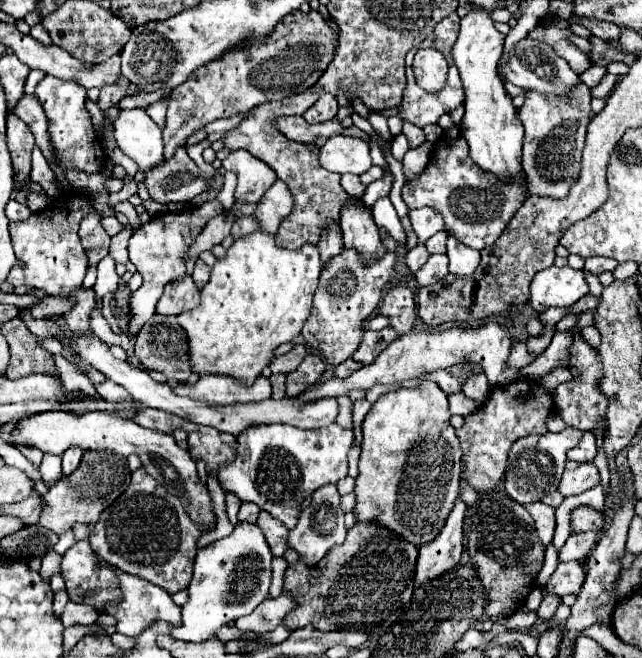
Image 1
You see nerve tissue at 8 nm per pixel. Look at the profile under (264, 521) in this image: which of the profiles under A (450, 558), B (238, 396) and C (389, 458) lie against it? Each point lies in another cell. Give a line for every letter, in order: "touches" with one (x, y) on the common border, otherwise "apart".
A: apart
B: apart
C: apart

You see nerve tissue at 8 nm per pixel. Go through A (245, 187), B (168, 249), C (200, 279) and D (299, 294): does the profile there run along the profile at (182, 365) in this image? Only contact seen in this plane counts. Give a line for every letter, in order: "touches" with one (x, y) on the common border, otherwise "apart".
A: apart
B: touches (144, 323)
C: apart
D: touches (186, 342)

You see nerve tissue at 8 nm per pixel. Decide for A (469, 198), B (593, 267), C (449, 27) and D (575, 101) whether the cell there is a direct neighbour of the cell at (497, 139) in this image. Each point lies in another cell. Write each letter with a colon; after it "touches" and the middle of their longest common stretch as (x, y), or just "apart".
A: touches (478, 165)
B: apart
C: touches (454, 43)
D: touches (522, 141)

